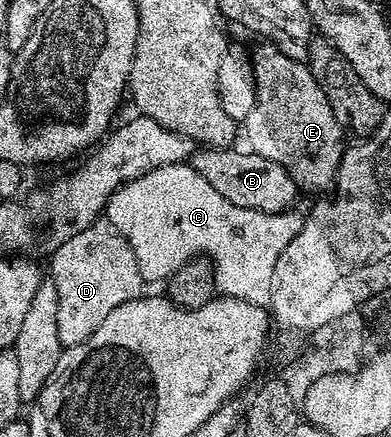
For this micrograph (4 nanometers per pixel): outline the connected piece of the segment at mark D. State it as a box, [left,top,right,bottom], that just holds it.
[49,218,144,346]

